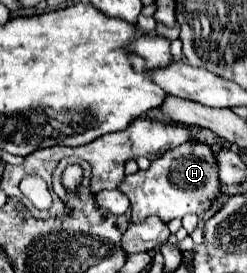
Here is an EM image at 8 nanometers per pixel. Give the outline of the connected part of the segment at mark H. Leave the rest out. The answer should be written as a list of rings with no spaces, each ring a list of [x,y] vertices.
[[[187,140],[153,160],[149,170],[125,176],[119,190],[131,200],[131,222],[139,224],[149,216],[159,216],[163,222],[171,222],[187,214],[205,216],[205,212],[219,204],[219,186],[219,164],[211,146],[199,140]]]

